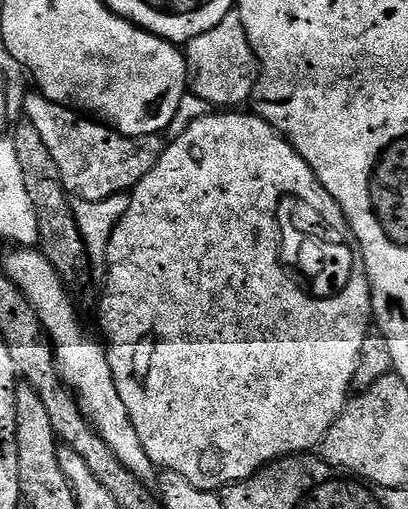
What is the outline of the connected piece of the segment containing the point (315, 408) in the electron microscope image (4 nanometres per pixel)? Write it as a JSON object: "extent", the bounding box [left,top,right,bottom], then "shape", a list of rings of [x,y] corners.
{"extent":[101,110,373,492],"shape":[[[245,110],[214,111],[208,116],[191,122],[183,130],[183,134],[179,134],[177,138],[166,143],[165,153],[159,158],[159,162],[155,162],[151,174],[147,174],[147,178],[143,178],[131,189],[127,210],[111,234],[103,273],[105,293],[101,296],[101,328],[105,331],[106,341],[104,340],[104,343],[107,345],[107,355],[115,382],[115,390],[119,390],[119,398],[123,402],[123,406],[127,406],[127,414],[131,414],[131,422],[135,425],[135,434],[139,434],[139,442],[143,442],[143,450],[147,450],[147,458],[151,458],[154,466],[187,478],[187,482],[191,482],[191,486],[204,492],[217,492],[228,484],[247,480],[265,465],[271,464],[283,456],[305,454],[320,445],[321,441],[325,439],[327,430],[331,430],[331,426],[351,399],[355,366],[359,362],[363,342],[366,336],[370,335],[373,315],[373,295],[369,289],[369,275],[365,273],[365,262],[361,258],[361,250],[357,246],[357,239],[353,236],[353,231],[350,230],[348,222],[345,221],[343,210],[335,202],[335,198],[331,198],[331,194],[327,194],[327,190],[321,185],[319,178],[311,170],[311,166],[307,166],[307,162],[303,162],[301,155],[290,146],[288,140],[281,133],[275,131],[262,116],[241,111]]]}

